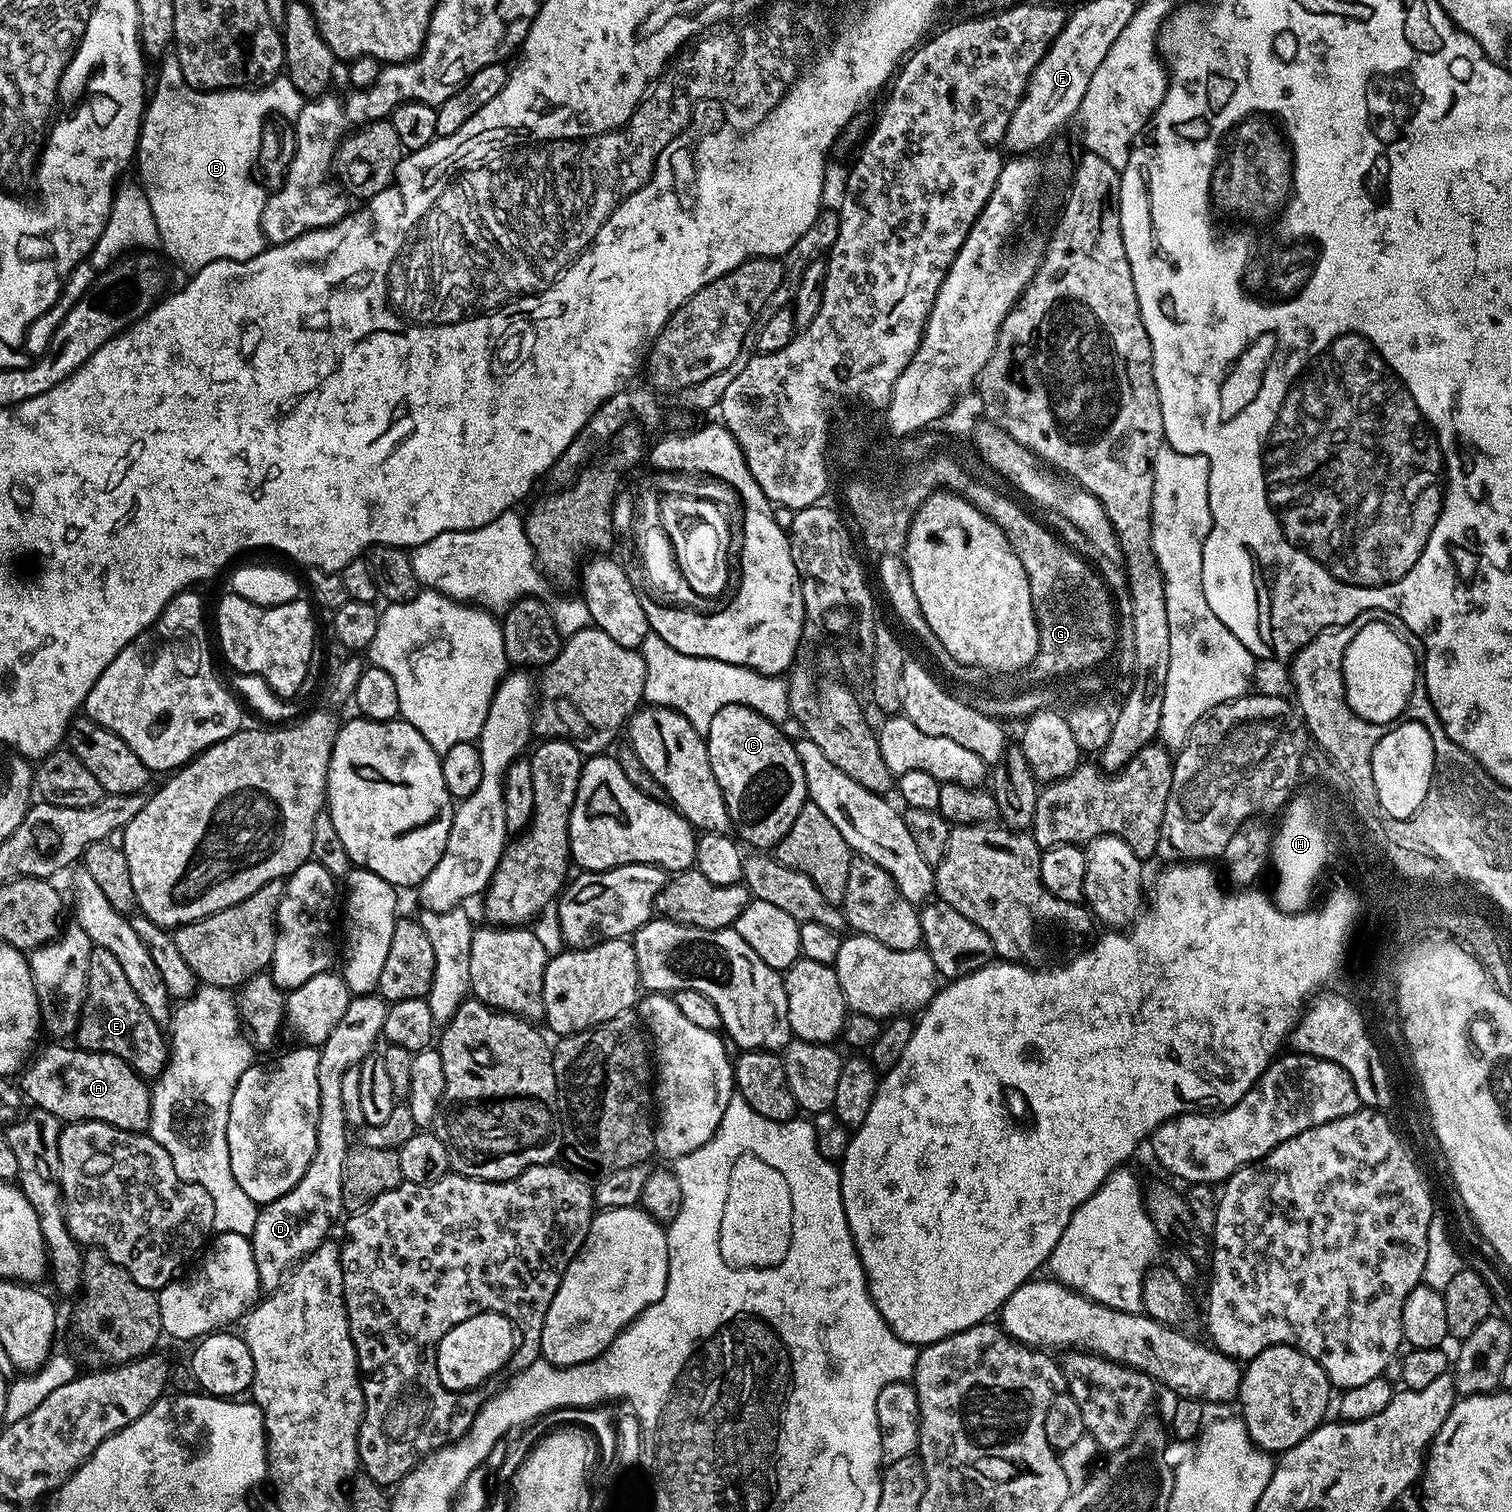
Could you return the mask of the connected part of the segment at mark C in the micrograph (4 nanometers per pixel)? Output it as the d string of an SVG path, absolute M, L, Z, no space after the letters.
M735 704L722 706L722 710L714 714L714 722L710 722L710 730L706 734L710 766L726 798L726 806L732 819L735 835L745 845L746 843L753 844L756 847L753 849L756 850L775 849L780 839L786 834L786 830L794 826L794 818L798 818L798 810L802 810L802 806L808 800L808 787L802 770L802 762L796 753L795 743L784 737L784 730L781 725L770 722L762 714L741 704Z

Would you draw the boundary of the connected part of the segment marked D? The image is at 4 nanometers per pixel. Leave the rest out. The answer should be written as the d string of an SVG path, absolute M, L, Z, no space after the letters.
M379 994L353 995L352 1000L346 1006L346 1014L342 1014L342 1022L330 1030L330 1038L326 1038L324 1044L319 1045L320 1057L318 1058L318 1126L316 1127L316 1149L314 1158L310 1158L310 1166L306 1166L306 1174L292 1187L282 1198L263 1205L256 1213L254 1230L250 1237L254 1254L265 1265L273 1264L278 1271L287 1273L295 1263L310 1255L319 1244L329 1239L332 1223L339 1218L340 1212L345 1211L342 1202L342 1166L348 1157L350 1141L350 1129L346 1122L346 1110L342 1110L342 1074L346 1070L360 1065L373 1051L372 1043L381 1039L388 1013L388 1004Z

